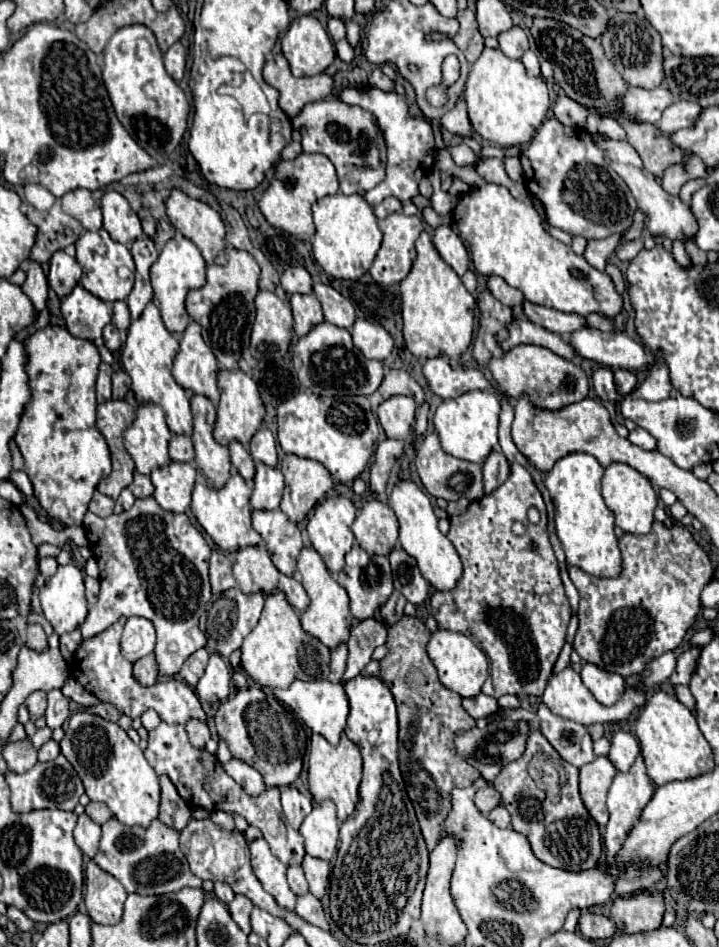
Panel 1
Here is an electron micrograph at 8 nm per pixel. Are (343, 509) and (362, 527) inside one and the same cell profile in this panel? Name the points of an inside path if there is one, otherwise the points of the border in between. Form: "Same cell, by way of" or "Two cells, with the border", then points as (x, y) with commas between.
Two cells, with the border (356, 543), (353, 531), (351, 530), (351, 526), (355, 521), (356, 515), (359, 513), (359, 508)

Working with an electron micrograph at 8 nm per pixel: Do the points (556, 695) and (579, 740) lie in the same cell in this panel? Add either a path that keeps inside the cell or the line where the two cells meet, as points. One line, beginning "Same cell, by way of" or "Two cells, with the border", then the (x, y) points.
Two cells, with the border (539, 702), (545, 703), (553, 714), (557, 714), (561, 718), (573, 720), (586, 727)

